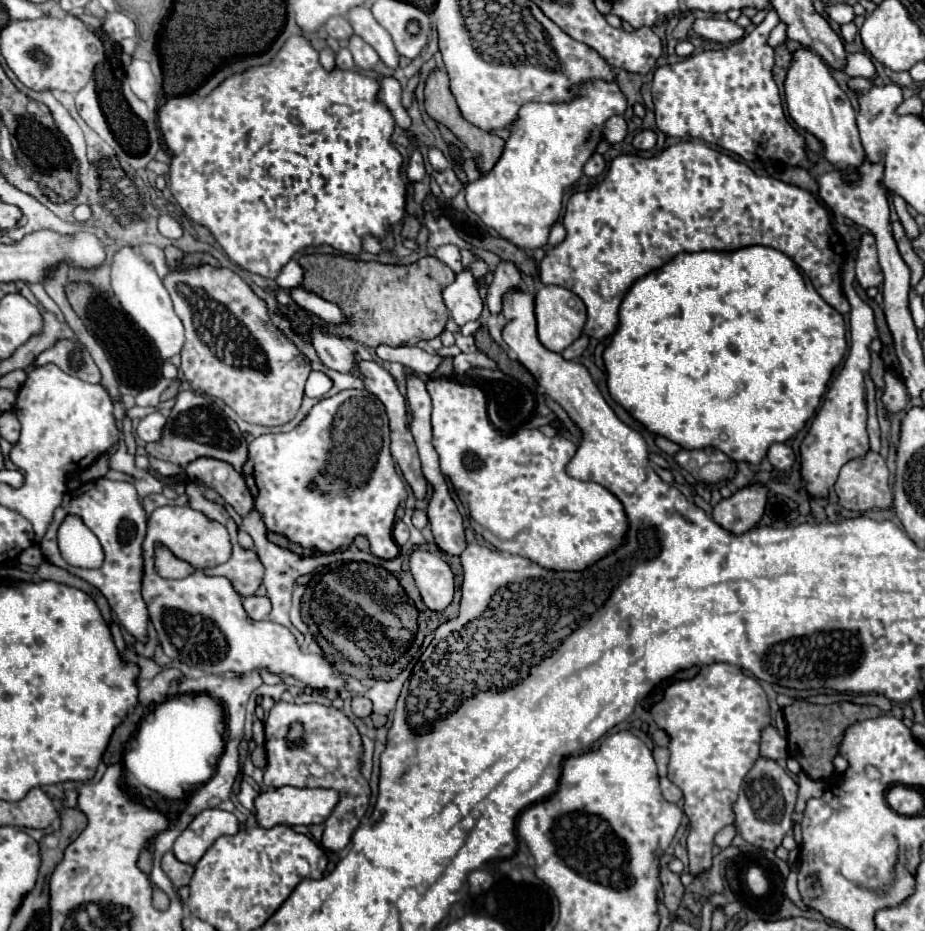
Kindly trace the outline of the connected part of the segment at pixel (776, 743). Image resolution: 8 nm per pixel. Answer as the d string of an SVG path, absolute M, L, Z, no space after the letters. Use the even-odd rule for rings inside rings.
M765 726L761 734L761 754L771 760L787 758L787 740L775 726Z

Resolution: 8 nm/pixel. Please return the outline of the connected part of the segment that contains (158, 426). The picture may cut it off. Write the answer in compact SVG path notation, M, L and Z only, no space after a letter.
M153 412L145 418L141 418L141 422L135 428L137 438L141 438L143 442L157 442L161 438L161 430L163 430L165 418L161 412Z

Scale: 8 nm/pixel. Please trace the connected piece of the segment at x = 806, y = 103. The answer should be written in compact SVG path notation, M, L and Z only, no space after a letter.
M797 48L793 52L793 60L785 76L785 100L789 116L795 124L809 130L825 144L827 160L843 170L855 168L865 160L865 150L859 142L859 130L855 126L855 110L817 52L807 48Z

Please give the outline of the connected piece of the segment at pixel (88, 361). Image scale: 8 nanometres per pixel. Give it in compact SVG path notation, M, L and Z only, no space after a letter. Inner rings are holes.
M59 340L49 350L41 352L35 360L35 366L43 364L57 364L63 372L77 376L85 382L97 384L101 382L101 372L95 366L89 350L77 340Z

